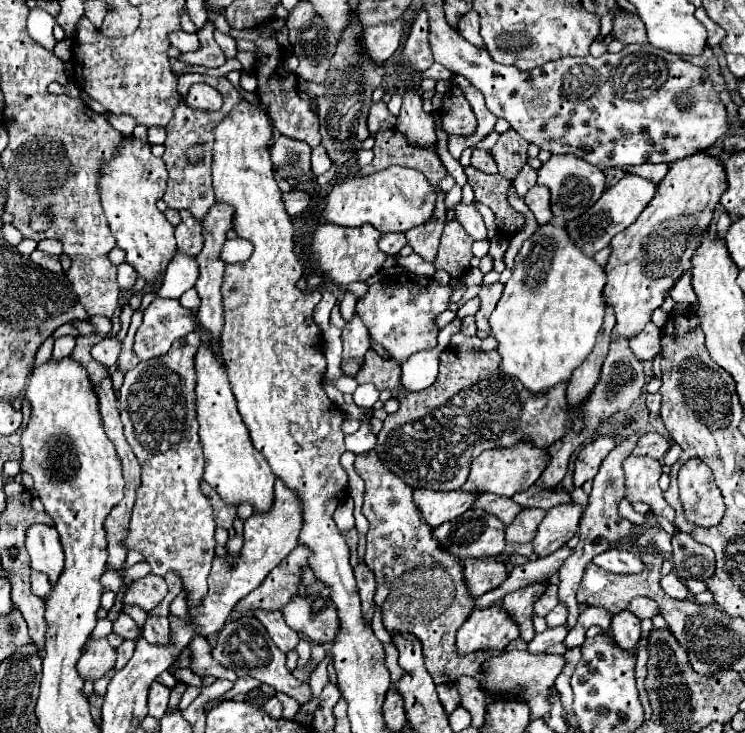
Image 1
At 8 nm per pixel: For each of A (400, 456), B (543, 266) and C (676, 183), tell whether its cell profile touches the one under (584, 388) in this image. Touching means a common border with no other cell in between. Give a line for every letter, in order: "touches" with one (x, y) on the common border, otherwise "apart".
A: touches (566, 396)
B: touches (593, 345)
C: touches (614, 320)

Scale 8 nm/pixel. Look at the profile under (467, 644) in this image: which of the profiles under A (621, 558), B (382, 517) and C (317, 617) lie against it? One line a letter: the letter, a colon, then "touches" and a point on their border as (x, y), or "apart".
A: apart
B: touches (456, 639)
C: apart

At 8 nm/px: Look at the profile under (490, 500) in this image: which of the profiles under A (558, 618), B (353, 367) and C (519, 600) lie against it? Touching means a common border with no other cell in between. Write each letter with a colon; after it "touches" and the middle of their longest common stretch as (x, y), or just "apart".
A: apart
B: apart
C: apart

